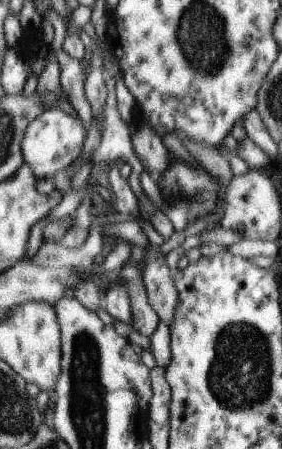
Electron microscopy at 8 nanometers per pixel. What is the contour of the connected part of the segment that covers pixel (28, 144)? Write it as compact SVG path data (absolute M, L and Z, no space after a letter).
M53 104L36 121L30 123L26 130L26 137L22 144L25 163L32 167L32 171L39 179L55 176L82 156L86 135L88 129L78 116L74 118L70 113L59 109L58 104Z

